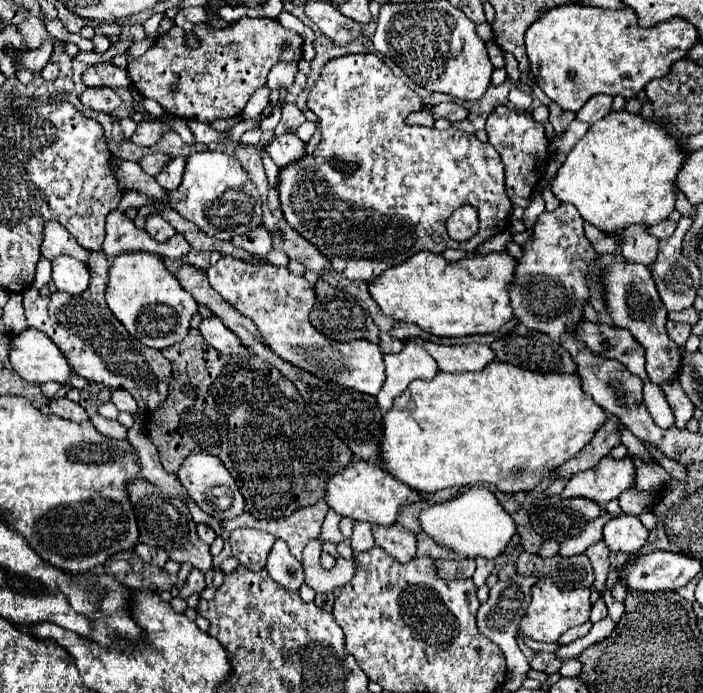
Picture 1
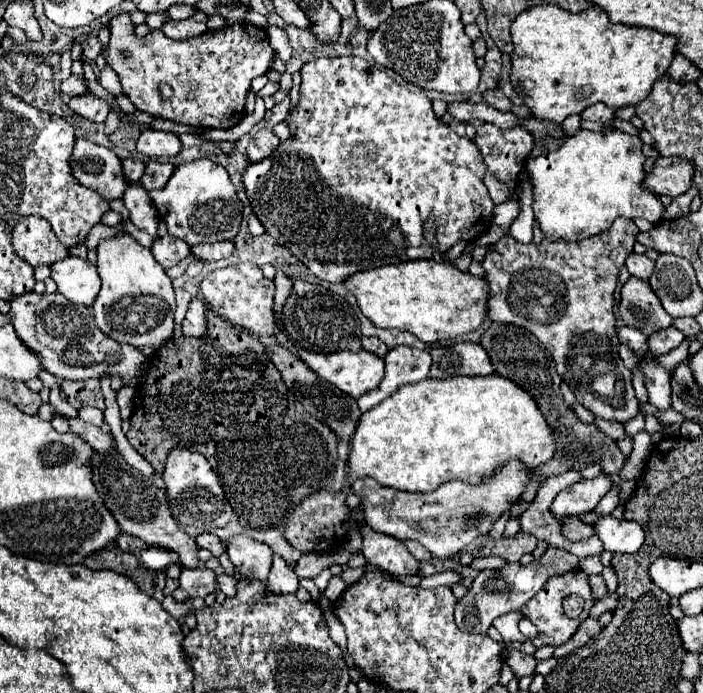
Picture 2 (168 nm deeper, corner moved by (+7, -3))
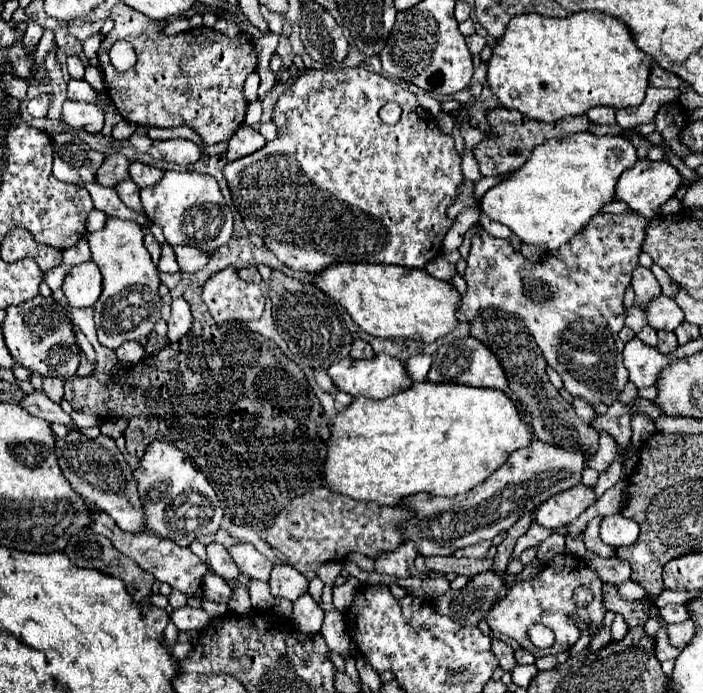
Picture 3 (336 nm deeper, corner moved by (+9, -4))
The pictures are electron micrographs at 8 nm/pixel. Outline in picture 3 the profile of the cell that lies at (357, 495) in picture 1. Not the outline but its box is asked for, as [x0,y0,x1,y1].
[397,438,585,556]

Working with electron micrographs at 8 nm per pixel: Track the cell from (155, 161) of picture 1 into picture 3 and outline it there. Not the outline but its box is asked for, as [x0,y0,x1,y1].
[97,154,131,188]

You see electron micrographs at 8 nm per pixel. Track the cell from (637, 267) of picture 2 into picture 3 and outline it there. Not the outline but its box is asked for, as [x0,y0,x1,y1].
[631,266,661,308]

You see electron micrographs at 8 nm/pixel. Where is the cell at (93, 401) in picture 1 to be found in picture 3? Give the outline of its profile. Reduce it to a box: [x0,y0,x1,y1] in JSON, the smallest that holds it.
[63,286,331,534]

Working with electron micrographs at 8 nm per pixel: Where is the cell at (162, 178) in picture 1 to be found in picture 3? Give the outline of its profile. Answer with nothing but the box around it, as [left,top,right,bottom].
[129,162,163,188]

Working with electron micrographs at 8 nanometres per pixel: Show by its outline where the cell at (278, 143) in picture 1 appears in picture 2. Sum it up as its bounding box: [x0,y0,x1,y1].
[247,129,279,161]

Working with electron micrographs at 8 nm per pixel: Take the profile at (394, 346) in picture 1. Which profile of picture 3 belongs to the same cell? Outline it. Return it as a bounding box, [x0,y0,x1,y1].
[351,340,375,358]

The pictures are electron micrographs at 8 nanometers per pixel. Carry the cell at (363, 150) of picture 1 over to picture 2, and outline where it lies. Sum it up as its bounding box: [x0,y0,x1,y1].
[243,57,493,283]

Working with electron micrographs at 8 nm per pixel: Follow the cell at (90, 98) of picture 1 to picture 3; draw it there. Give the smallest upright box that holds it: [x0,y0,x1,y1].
[63,100,103,132]

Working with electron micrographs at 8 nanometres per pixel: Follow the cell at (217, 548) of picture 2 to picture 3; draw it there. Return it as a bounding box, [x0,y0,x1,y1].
[207,544,239,582]

